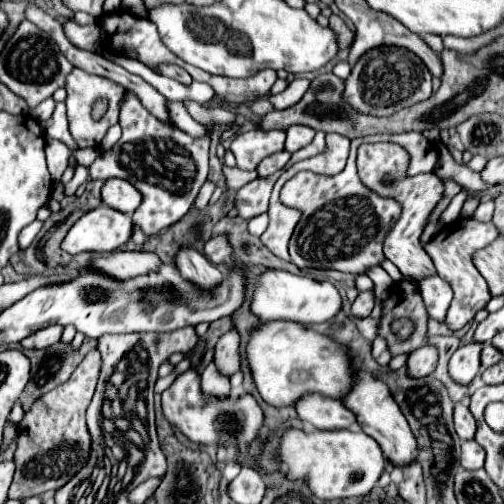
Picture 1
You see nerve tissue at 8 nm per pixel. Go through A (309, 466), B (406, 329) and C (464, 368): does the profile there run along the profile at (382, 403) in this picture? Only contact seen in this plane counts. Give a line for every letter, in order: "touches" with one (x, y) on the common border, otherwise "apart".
A: touches (376, 441)
B: apart
C: apart

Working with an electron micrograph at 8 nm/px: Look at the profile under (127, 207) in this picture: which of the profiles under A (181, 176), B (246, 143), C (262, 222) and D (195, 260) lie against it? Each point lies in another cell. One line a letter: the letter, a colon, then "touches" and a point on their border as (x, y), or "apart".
A: touches (134, 187)
B: apart
C: apart
D: apart

